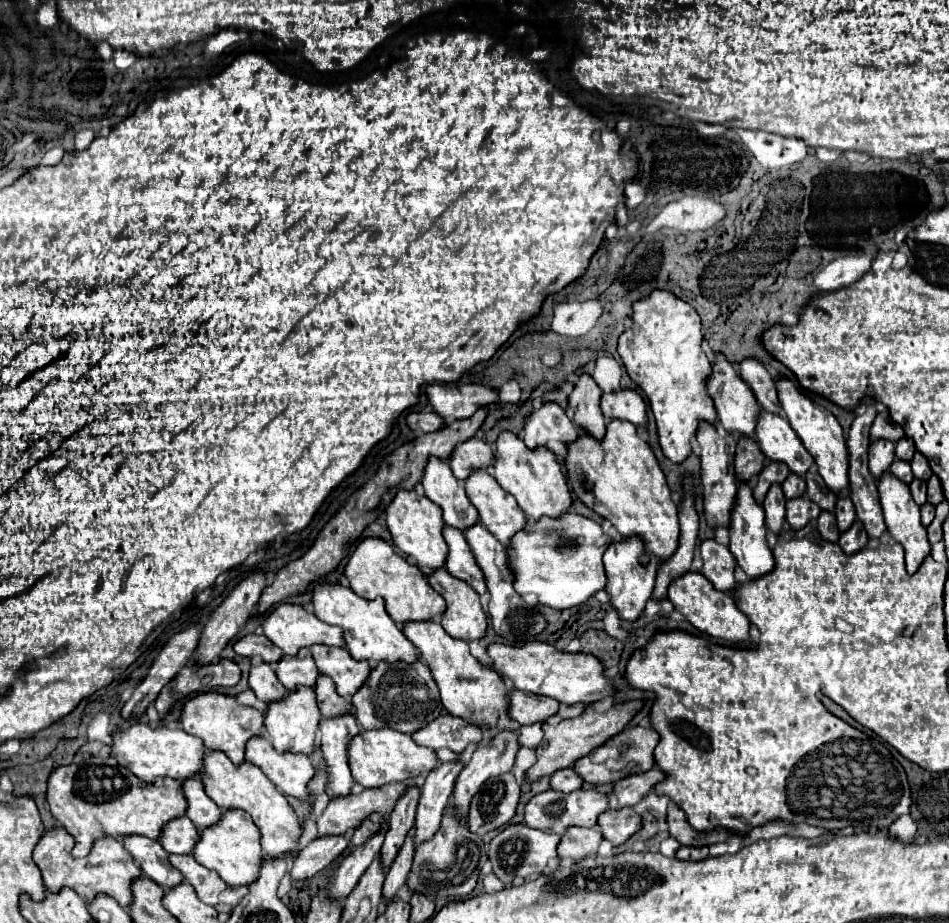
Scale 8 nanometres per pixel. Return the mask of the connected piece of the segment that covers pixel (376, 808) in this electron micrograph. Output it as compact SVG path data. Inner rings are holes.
M386 784L382 788L364 788L360 794L336 796L316 818L318 836L336 836L354 830L370 812L388 816L408 784Z

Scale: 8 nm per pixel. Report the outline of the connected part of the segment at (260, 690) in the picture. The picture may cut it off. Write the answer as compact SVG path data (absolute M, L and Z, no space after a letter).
M262 662L258 666L252 666L250 670L250 678L248 678L250 688L254 690L254 694L262 700L262 702L272 702L272 700L280 700L284 698L288 692L286 688L282 688L276 672L272 670L270 664Z

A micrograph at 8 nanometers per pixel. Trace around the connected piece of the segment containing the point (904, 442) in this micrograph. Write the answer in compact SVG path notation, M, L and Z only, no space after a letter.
M902 438L902 440L898 440L898 444L896 444L896 458L902 458L902 460L912 460L912 456L914 456L914 442L910 442L910 438Z

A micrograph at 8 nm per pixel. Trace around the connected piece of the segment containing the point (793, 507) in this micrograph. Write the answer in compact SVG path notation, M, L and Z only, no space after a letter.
M798 496L786 502L786 520L794 530L816 520L820 512L822 510L818 508L818 504L814 504L810 498L804 498L804 496Z

